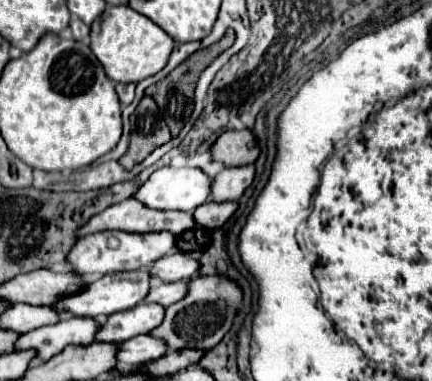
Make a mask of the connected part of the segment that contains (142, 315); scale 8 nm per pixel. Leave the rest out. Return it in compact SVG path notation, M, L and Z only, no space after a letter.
M139 303L133 309L119 311L109 315L97 329L95 341L99 343L121 343L141 333L149 333L157 325L161 325L165 315L163 307L155 307L151 303Z

